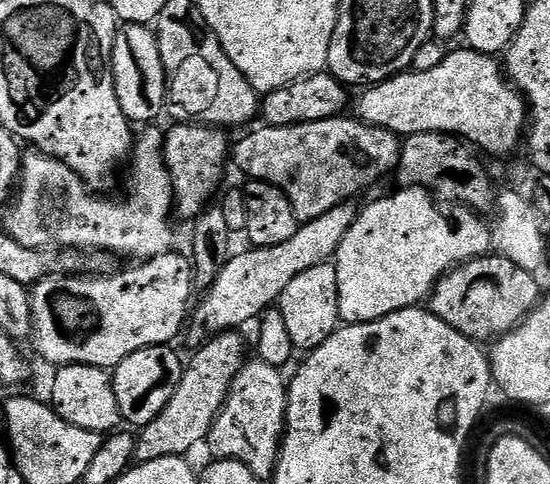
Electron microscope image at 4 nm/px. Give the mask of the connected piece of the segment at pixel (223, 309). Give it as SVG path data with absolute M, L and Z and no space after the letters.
M344 204L325 212L325 216L317 216L317 220L302 223L293 240L285 240L285 244L247 248L244 254L232 253L221 268L216 282L202 295L203 303L194 307L189 334L191 330L195 344L202 344L216 334L243 328L239 326L246 322L254 323L278 303L285 288L289 288L289 283L293 281L293 276L301 276L301 272L306 272L309 268L330 263L339 251L345 232L349 232L355 223L357 210L353 207L354 205Z

